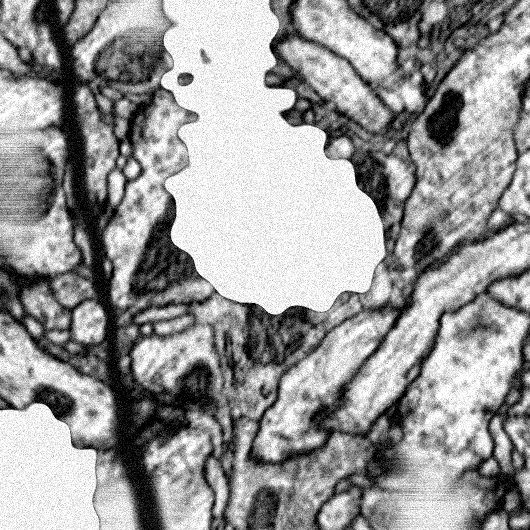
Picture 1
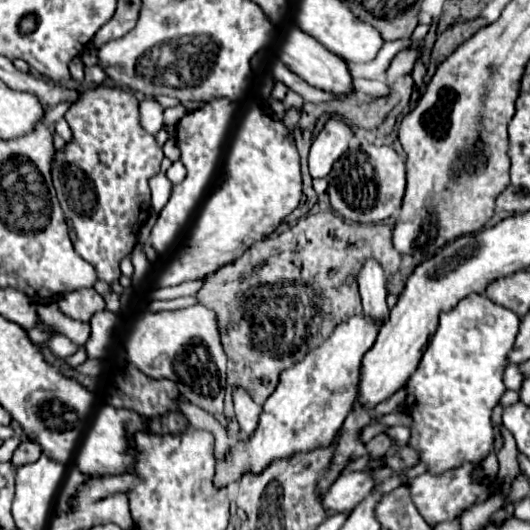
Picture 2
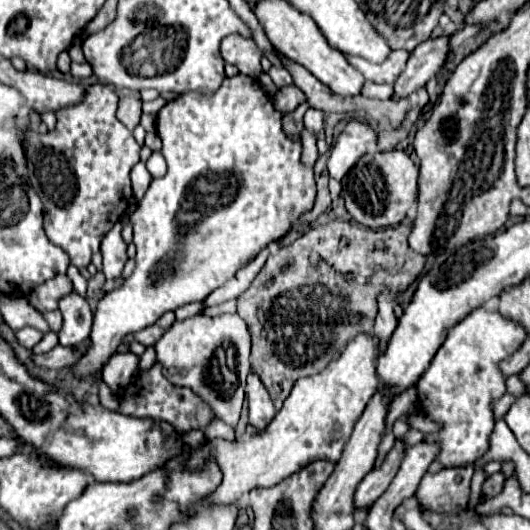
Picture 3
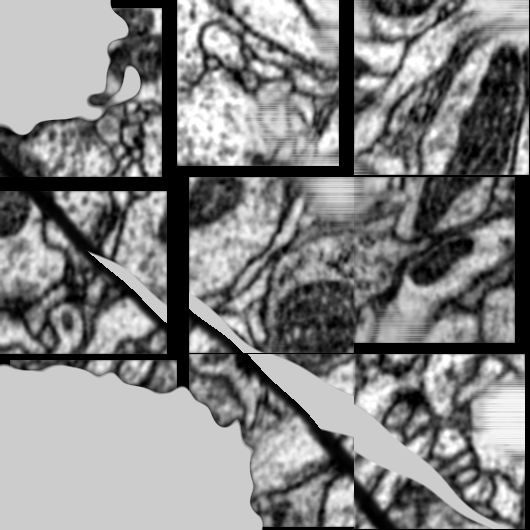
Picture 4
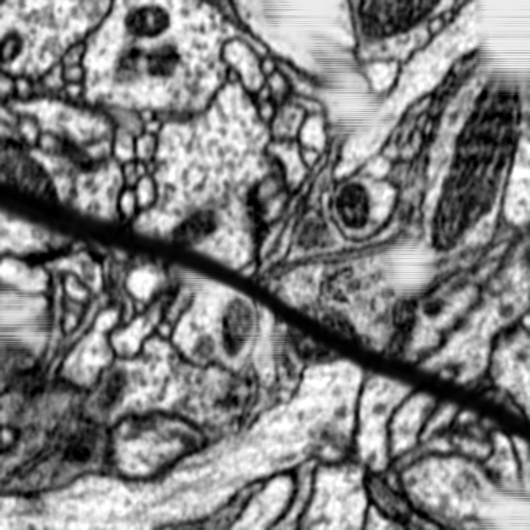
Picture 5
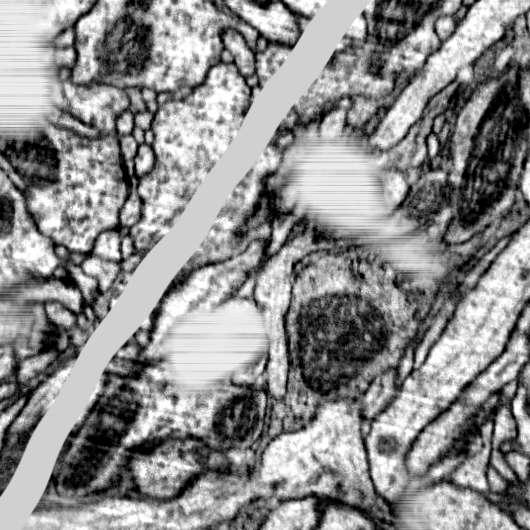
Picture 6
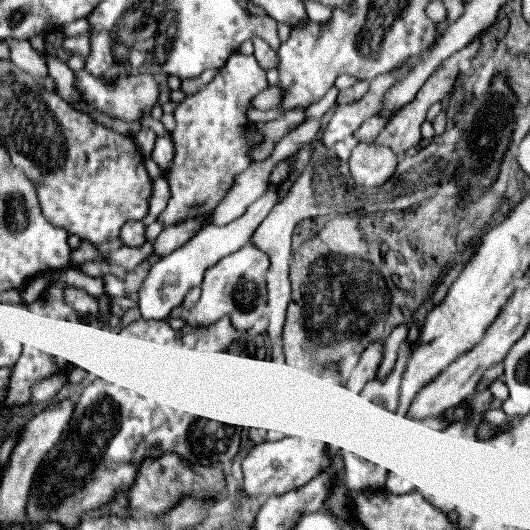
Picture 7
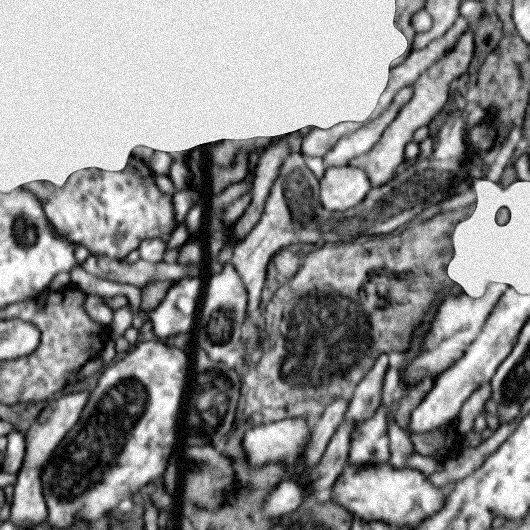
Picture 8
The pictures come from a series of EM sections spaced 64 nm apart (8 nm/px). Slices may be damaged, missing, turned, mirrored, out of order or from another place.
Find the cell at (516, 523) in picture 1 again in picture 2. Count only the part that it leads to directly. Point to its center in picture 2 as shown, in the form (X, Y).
(525, 510)

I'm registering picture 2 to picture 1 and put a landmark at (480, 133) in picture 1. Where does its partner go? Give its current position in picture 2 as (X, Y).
(476, 126)

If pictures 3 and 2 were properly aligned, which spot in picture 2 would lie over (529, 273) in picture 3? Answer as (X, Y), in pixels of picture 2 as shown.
(519, 269)

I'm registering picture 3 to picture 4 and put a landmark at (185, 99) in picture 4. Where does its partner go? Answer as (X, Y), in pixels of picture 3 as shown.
(206, 106)

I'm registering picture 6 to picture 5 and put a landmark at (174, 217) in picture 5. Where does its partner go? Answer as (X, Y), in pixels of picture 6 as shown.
(174, 183)

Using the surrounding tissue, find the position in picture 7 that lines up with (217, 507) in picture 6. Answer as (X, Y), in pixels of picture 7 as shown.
(196, 519)

